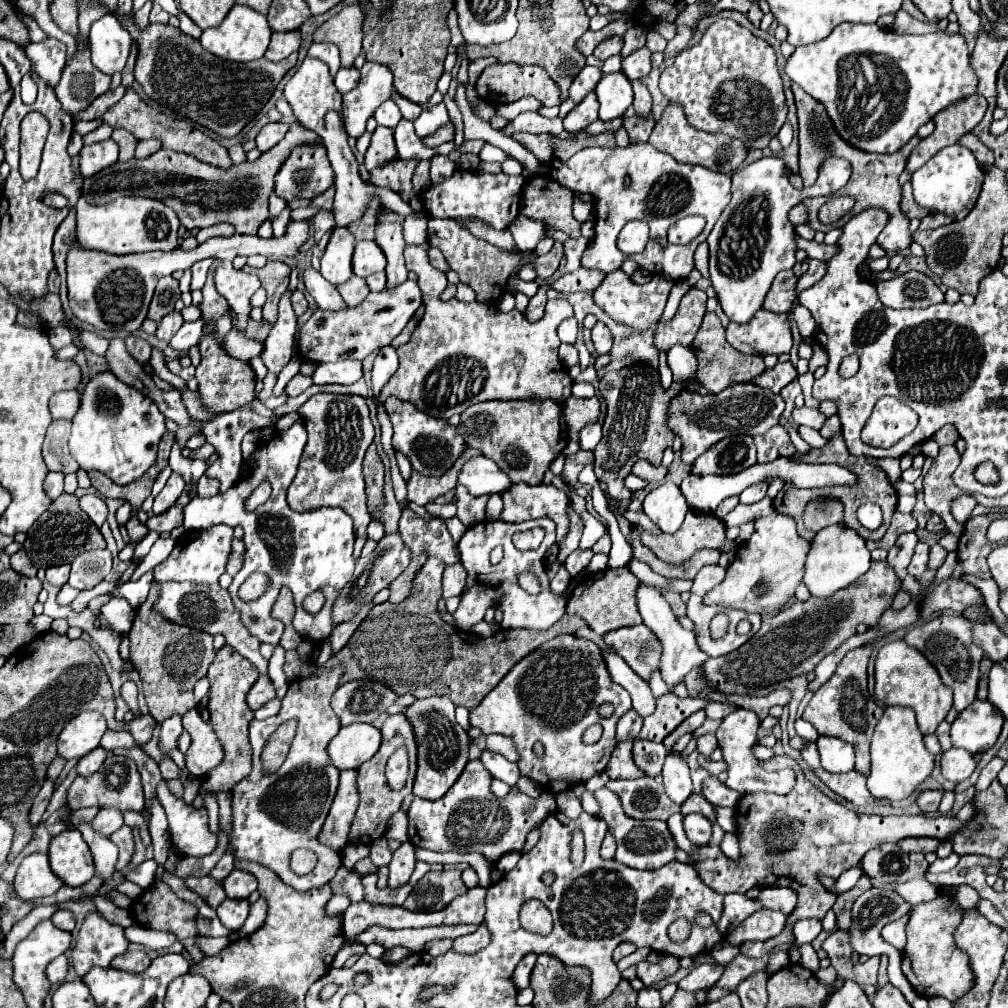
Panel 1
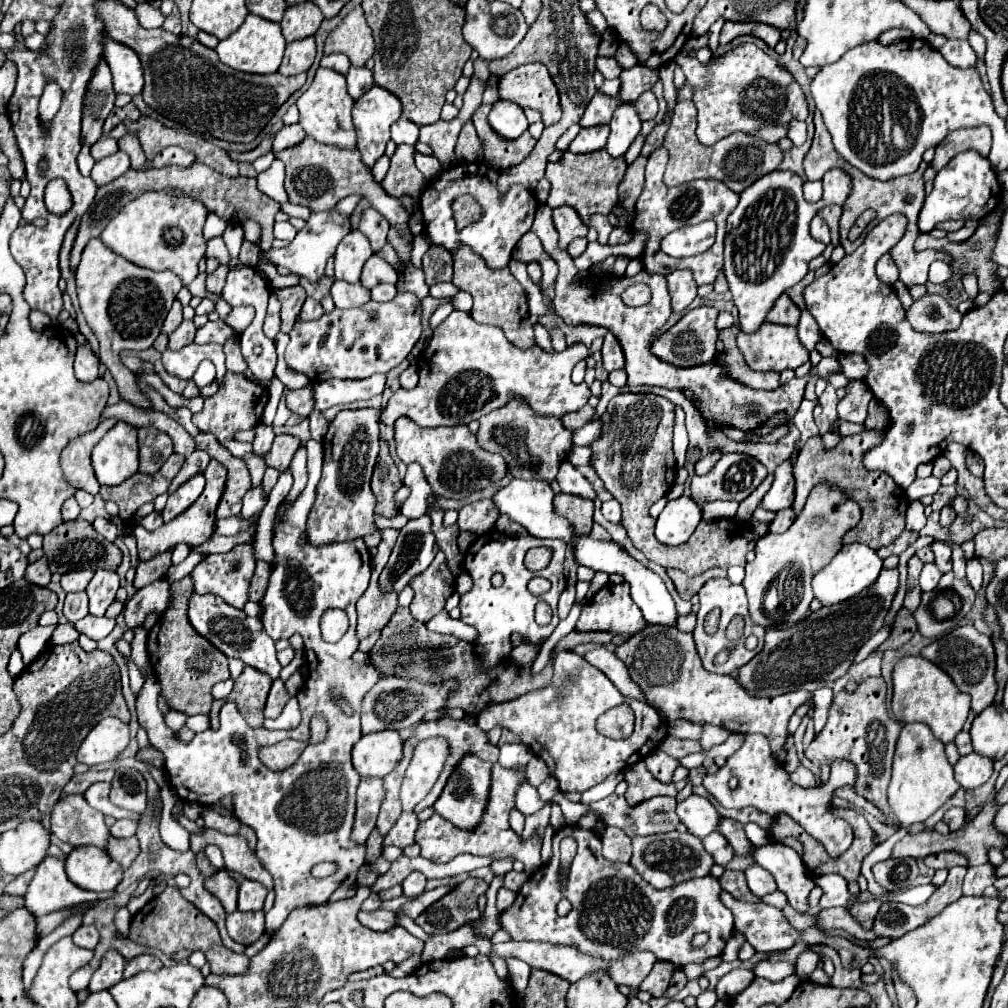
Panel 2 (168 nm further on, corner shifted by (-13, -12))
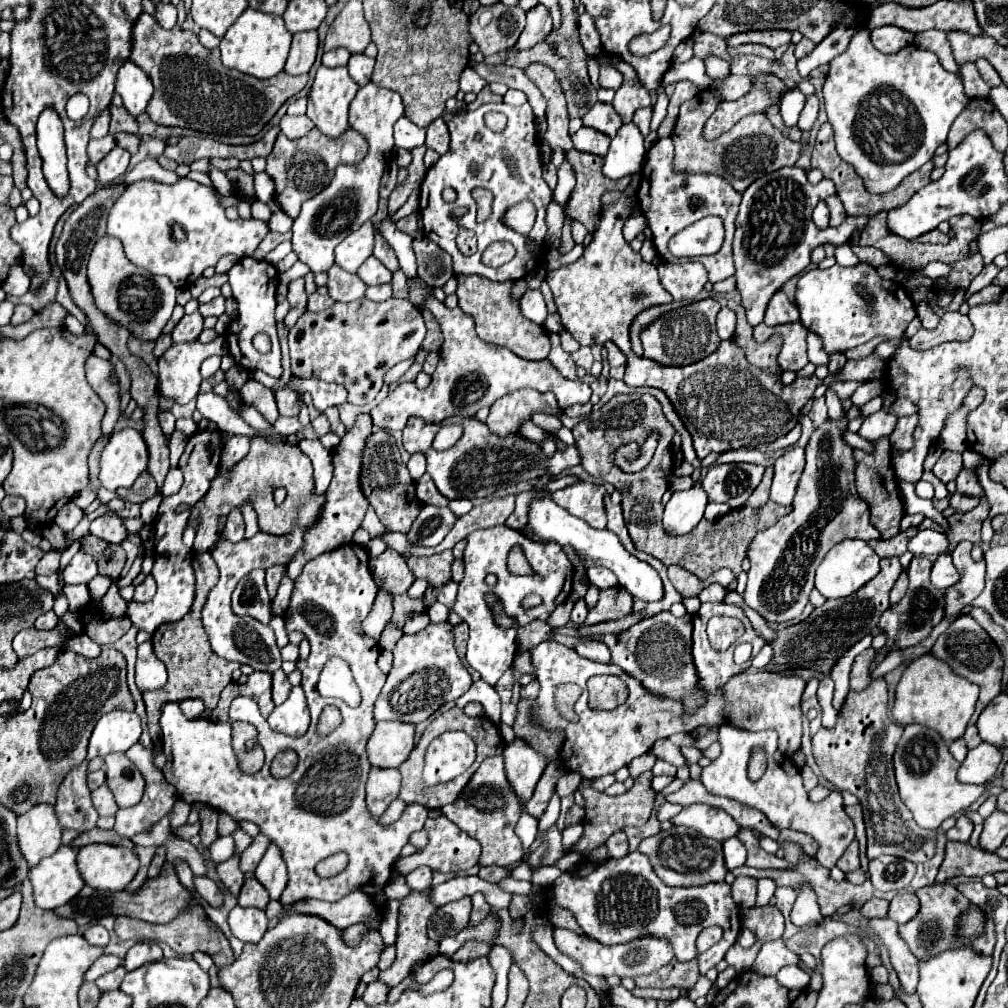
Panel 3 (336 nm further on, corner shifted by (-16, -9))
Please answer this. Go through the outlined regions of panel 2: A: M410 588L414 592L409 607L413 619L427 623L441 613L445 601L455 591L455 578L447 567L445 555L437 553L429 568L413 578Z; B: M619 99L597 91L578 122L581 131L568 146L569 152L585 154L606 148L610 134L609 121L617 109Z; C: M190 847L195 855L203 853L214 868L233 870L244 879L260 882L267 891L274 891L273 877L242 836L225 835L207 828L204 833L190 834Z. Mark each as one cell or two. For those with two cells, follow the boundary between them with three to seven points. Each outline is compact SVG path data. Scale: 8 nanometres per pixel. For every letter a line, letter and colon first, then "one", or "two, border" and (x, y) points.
A: one
B: two, border (608, 125), (606, 123), (598, 123), (581, 127)
C: two, border (202, 852), (208, 844), (216, 845), (221, 851), (224, 866)

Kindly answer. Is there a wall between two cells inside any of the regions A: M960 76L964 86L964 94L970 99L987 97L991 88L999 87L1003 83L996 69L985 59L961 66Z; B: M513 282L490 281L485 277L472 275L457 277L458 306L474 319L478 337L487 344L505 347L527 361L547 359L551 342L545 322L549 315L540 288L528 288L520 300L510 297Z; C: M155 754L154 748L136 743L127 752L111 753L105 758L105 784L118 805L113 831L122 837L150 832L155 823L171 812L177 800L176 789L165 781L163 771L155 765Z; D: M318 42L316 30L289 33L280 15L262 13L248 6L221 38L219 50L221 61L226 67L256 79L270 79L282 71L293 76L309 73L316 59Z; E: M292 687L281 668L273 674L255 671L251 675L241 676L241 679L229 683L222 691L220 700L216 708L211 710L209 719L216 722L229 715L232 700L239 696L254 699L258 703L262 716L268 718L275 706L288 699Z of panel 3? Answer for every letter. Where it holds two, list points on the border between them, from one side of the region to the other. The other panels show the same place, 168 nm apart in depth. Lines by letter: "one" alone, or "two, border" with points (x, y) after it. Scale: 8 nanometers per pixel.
A: two, border (975, 63), (979, 75), (991, 87)
B: two, border (519, 300), (519, 312), (528, 320), (544, 326)
C: two, border (126, 752), (125, 754), (144, 779), (144, 790), (142, 796), (133, 805), (118, 808)
D: two, border (293, 34), (288, 52), (283, 70)
E: two, border (272, 674), (270, 692), (271, 699), (275, 705)

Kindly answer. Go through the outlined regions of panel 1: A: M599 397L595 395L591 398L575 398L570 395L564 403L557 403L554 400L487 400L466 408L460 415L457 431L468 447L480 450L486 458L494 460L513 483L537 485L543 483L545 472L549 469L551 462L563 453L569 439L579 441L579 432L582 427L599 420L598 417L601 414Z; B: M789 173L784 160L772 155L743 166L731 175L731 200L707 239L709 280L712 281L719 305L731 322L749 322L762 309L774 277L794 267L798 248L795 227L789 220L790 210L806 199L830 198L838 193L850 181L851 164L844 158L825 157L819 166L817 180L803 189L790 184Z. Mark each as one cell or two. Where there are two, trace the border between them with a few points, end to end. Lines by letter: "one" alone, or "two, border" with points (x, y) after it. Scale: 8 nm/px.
A: two, border (561, 403), (562, 420), (569, 438)
B: one

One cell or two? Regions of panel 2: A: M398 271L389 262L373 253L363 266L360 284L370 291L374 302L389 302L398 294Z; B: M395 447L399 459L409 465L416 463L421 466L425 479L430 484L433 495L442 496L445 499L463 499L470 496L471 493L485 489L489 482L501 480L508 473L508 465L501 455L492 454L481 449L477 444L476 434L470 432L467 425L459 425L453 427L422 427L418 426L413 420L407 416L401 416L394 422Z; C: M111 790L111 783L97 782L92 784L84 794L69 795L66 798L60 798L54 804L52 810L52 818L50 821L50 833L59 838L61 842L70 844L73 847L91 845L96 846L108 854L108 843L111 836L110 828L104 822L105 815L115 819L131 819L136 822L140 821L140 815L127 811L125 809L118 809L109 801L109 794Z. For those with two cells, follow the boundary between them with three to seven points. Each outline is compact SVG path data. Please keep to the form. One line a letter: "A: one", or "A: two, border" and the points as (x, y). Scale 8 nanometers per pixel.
A: two, border (395, 284), (390, 282), (377, 283), (370, 291)
B: one
C: two, border (83, 794), (84, 799), (104, 815)

